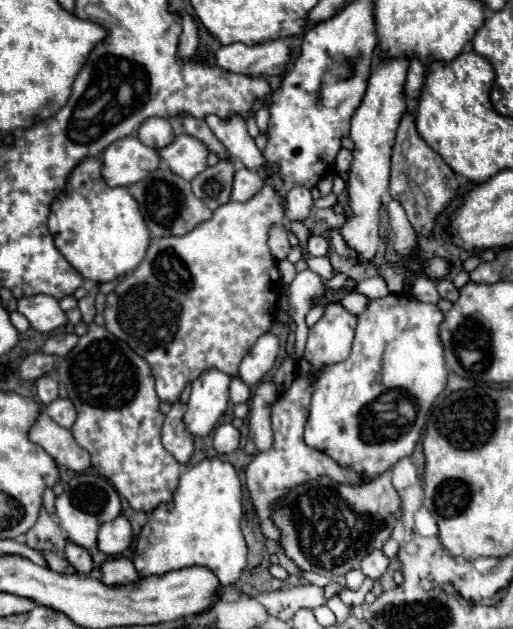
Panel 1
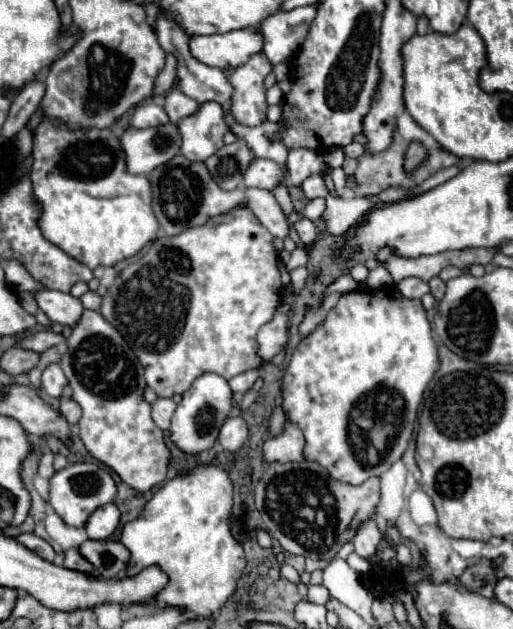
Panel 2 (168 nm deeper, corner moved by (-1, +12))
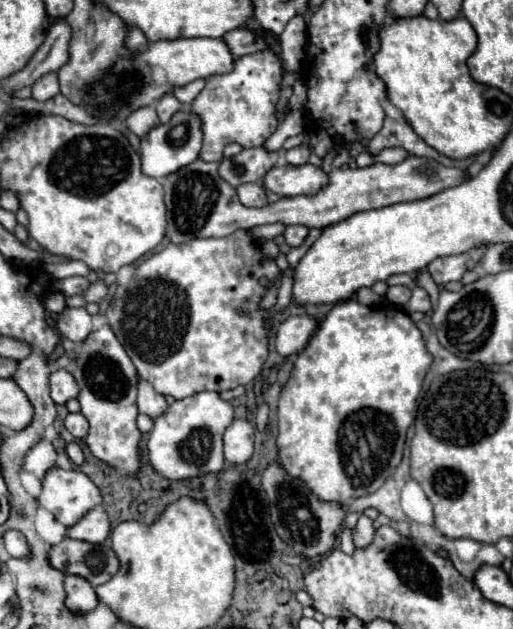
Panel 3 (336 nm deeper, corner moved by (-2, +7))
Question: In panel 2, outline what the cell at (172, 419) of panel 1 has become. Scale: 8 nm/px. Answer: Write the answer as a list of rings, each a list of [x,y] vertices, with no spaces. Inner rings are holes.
[[[158,398],[156,402],[152,402],[152,420],[158,428],[162,428],[164,432],[168,432],[168,424],[170,418],[176,410],[176,402],[172,398]]]

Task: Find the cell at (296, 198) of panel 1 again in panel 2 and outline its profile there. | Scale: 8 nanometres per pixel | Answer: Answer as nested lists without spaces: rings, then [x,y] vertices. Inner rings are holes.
[[[298,148],[298,150],[290,150],[288,152],[288,162],[286,162],[286,168],[288,168],[288,182],[296,188],[302,186],[302,182],[312,176],[312,174],[320,174],[324,166],[324,158],[320,152],[312,152],[312,150],[304,150],[304,148]]]

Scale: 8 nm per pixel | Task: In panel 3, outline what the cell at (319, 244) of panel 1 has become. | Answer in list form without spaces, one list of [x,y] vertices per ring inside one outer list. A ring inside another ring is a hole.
[[[289,225],[289,227],[285,227],[285,233],[283,233],[285,243],[289,247],[299,247],[307,235],[309,235],[309,229],[305,229],[303,225]]]

